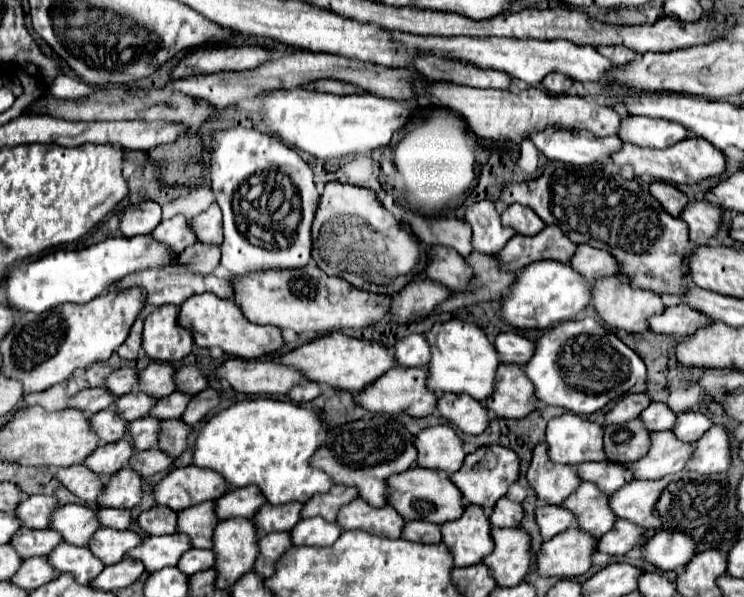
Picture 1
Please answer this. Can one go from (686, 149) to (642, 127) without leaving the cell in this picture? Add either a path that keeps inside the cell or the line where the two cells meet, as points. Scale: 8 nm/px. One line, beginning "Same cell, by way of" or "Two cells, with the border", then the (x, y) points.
Two cells, with the border (624, 143), (630, 142), (631, 144), (636, 144), (642, 147), (649, 147), (652, 149), (663, 149), (678, 144), (681, 140), (687, 139), (690, 135)

